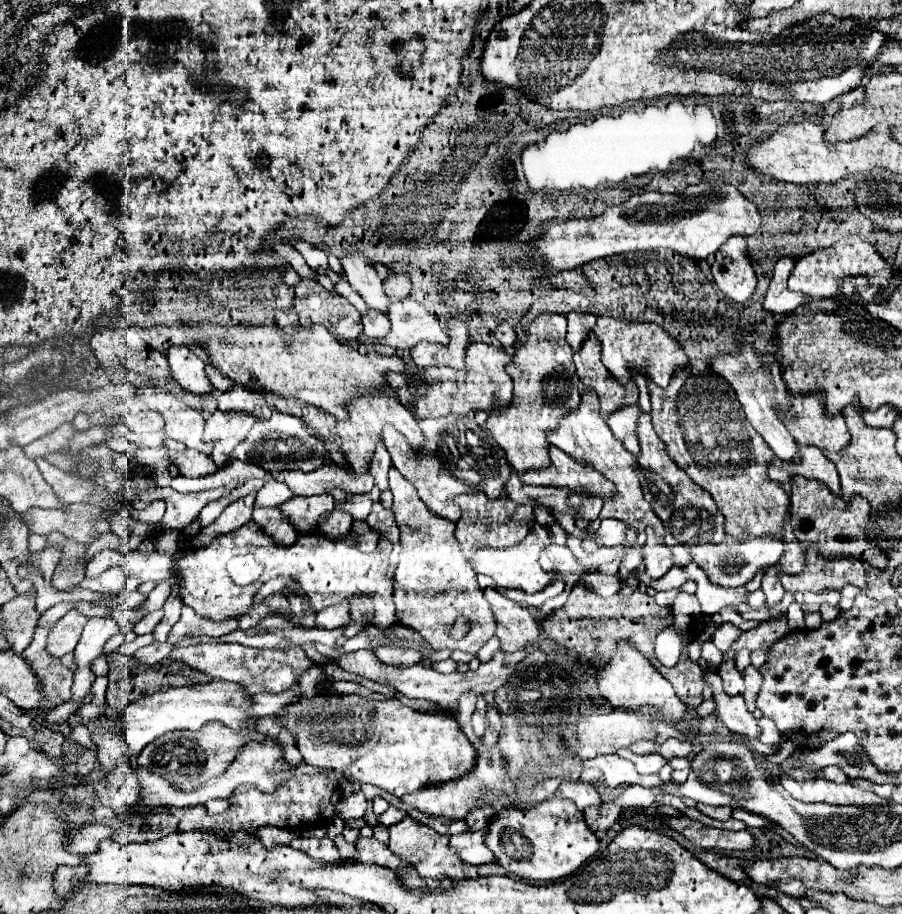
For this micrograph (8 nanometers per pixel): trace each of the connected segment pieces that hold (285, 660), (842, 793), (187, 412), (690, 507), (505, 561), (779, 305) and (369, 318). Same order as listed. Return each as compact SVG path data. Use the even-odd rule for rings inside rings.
M198 644L188 648L176 648L172 652L174 660L180 660L192 668L202 670L204 674L228 682L242 684L250 694L260 692L284 692L298 684L298 678L304 670L312 668L312 660L302 648L290 650L256 650L242 644ZM202 658L202 660L200 660Z
M780 776L780 784L790 792L792 798L800 802L826 802L826 804L854 804L856 806L856 788L850 784L834 784L828 780L810 780L796 782L790 776Z
M156 384L146 385L139 389L142 390L146 401L148 400L147 403L151 401L152 408L161 411L165 421L164 429L170 438L182 442L186 448L210 454L212 446L202 442L204 418L200 410L188 408L180 398Z
M640 414L638 418L638 438L642 448L642 456L638 458L638 478L642 482L644 496L648 498L648 502L652 502L654 512L666 528L666 544L676 546L690 542L722 542L726 536L724 516L720 514L712 496L700 486L696 486L688 478L688 474L668 458L666 448L654 432L648 414Z
M534 526L532 532L528 532L528 536L518 544L518 546L512 546L512 548L506 548L506 550L492 550L492 548L480 548L472 554L470 558L470 564L472 568L478 572L478 574L486 574L490 576L498 586L502 588L508 588L508 590L522 590L526 594L538 594L542 592L546 586L552 584L556 572L550 570L542 570L540 564L538 564L538 548L546 548L550 546L552 540L550 540L550 534L546 528L542 526Z
M780 258L774 268L774 276L770 280L768 292L764 296L764 310L772 314L788 314L796 310L806 298L800 292L790 292L786 286L786 280L790 276L790 270L794 266L794 258Z
M368 310L368 314L362 316L364 324L364 336L388 336L390 332L390 320L386 314L380 314L378 310Z

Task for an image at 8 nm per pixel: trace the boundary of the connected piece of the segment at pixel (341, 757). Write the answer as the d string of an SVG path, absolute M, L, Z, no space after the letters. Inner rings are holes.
M394 698L394 700L372 702L372 714L368 714L368 730L366 730L364 742L350 744L350 746L342 748L340 754L328 754L328 748L324 748L322 756L314 756L314 766L340 770L346 776L360 780L362 784L364 782L374 784L374 786L402 798L404 794L422 790L426 786L442 784L442 782L464 776L466 772L470 772L476 766L476 750L468 742L468 738L464 736L464 732L460 730L458 722L452 716L448 716L448 714L428 716L428 714L422 714L422 712L416 712L416 710L404 706L400 700Z

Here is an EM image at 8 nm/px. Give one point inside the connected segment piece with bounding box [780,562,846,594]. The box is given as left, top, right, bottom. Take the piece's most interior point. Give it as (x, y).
(816, 579)

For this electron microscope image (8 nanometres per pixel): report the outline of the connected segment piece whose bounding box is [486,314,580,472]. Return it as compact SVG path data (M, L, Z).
M542 314L538 316L528 328L526 328L526 342L514 352L512 364L508 366L508 374L514 380L514 398L510 410L506 410L500 416L490 416L486 422L486 428L494 436L494 440L504 448L506 460L512 470L526 472L526 470L540 470L550 466L548 458L548 440L546 436L556 430L560 418L564 414L570 414L580 404L580 388L578 388L578 376L576 366L572 362L572 348L566 342L566 316L560 314Z

